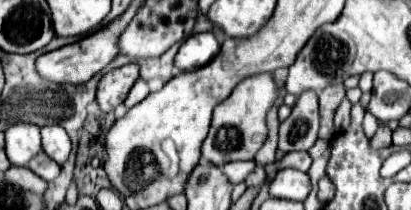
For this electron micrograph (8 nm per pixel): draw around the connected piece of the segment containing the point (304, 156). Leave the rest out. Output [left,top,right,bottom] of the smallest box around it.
[266,151,312,176]

